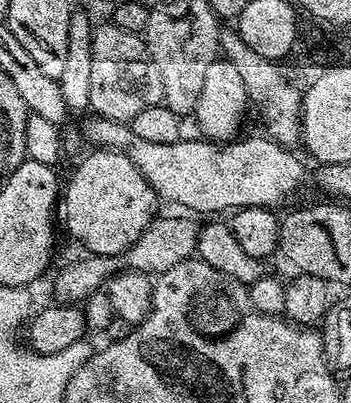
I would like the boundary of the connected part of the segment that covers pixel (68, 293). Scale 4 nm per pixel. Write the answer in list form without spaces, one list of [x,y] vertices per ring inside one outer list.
[[[184,217],[188,218],[153,218],[146,232],[142,232],[142,236],[138,236],[138,240],[134,240],[132,247],[124,254],[88,254],[77,262],[62,267],[56,278],[56,294],[60,297],[57,299],[85,300],[99,291],[109,278],[125,270],[137,270],[155,276],[166,272],[166,268],[174,268],[174,264],[193,257],[196,254],[196,241],[200,239],[200,226],[195,217]]]

